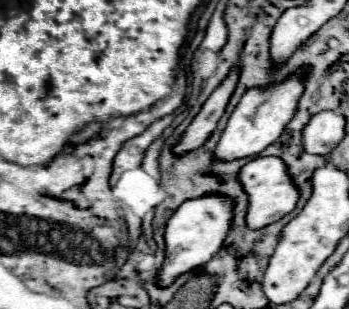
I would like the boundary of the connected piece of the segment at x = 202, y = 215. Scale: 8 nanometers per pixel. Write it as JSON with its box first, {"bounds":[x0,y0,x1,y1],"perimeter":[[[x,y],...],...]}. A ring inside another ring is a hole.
{"bounds":[155,196,233,288],"perimeter":[[[201,196],[195,200],[183,202],[165,226],[165,234],[163,234],[165,236],[165,260],[157,274],[155,284],[159,288],[169,288],[179,276],[187,272],[195,272],[203,264],[207,264],[213,258],[213,254],[221,248],[229,232],[231,214],[233,214],[233,204],[227,196]]]}

